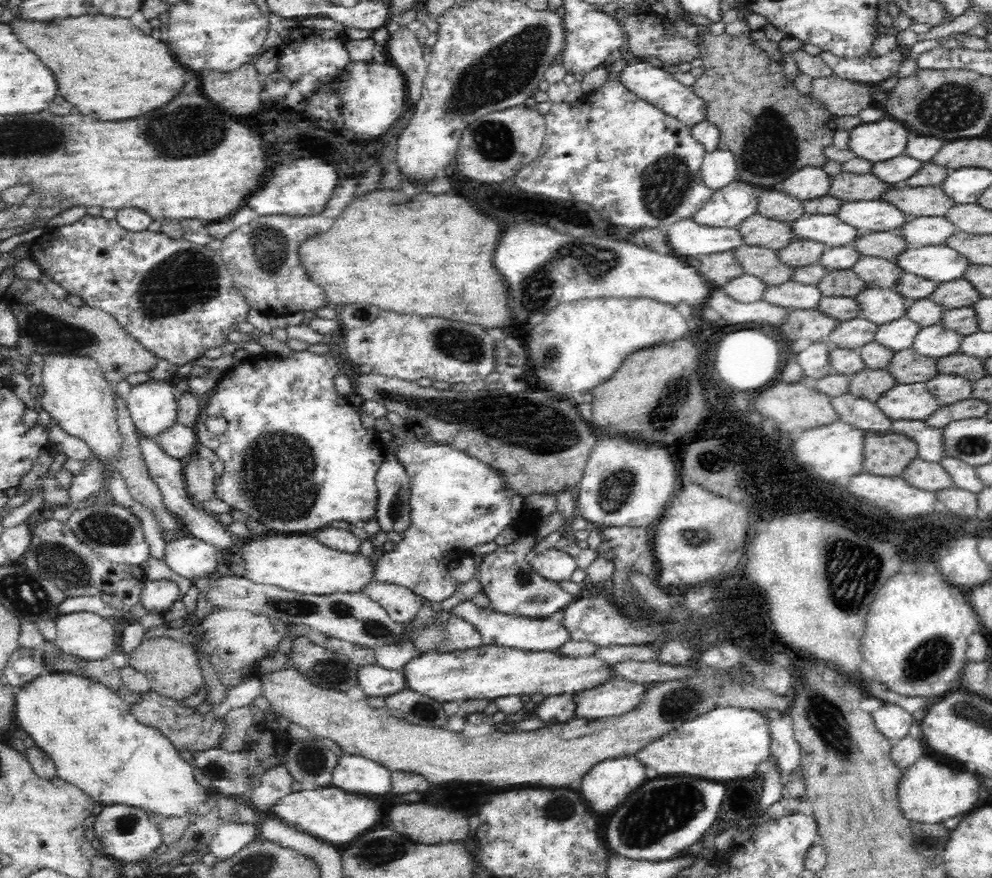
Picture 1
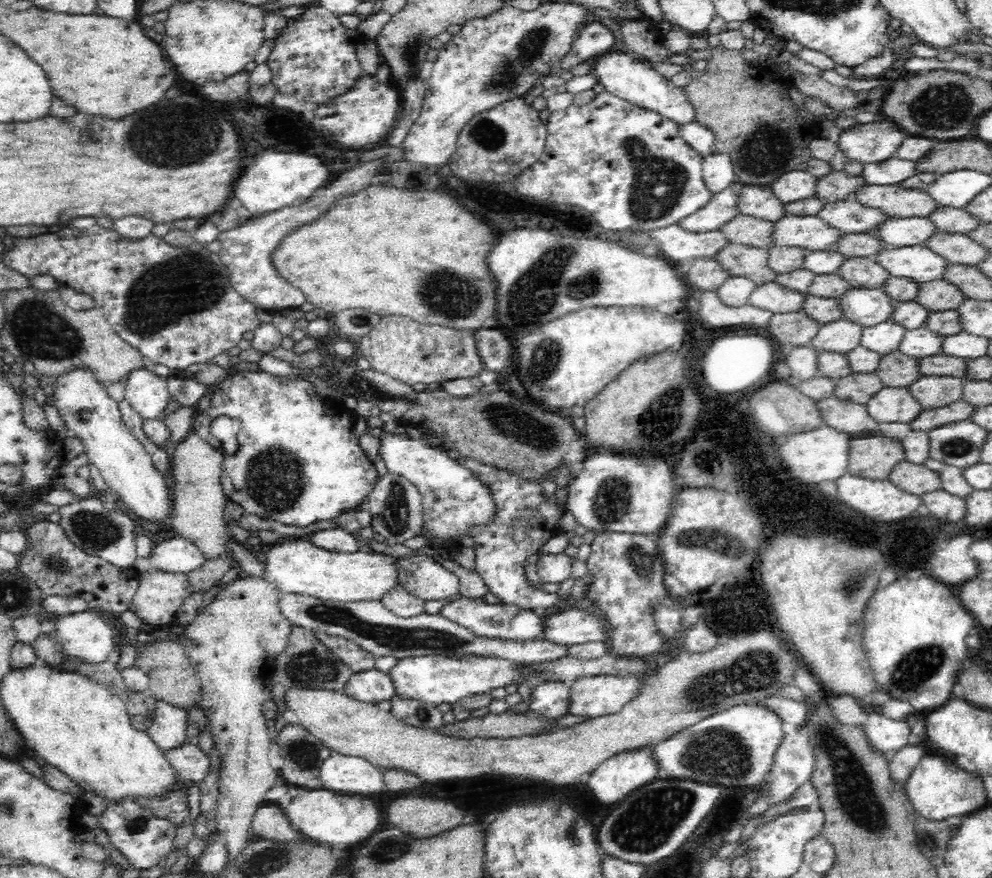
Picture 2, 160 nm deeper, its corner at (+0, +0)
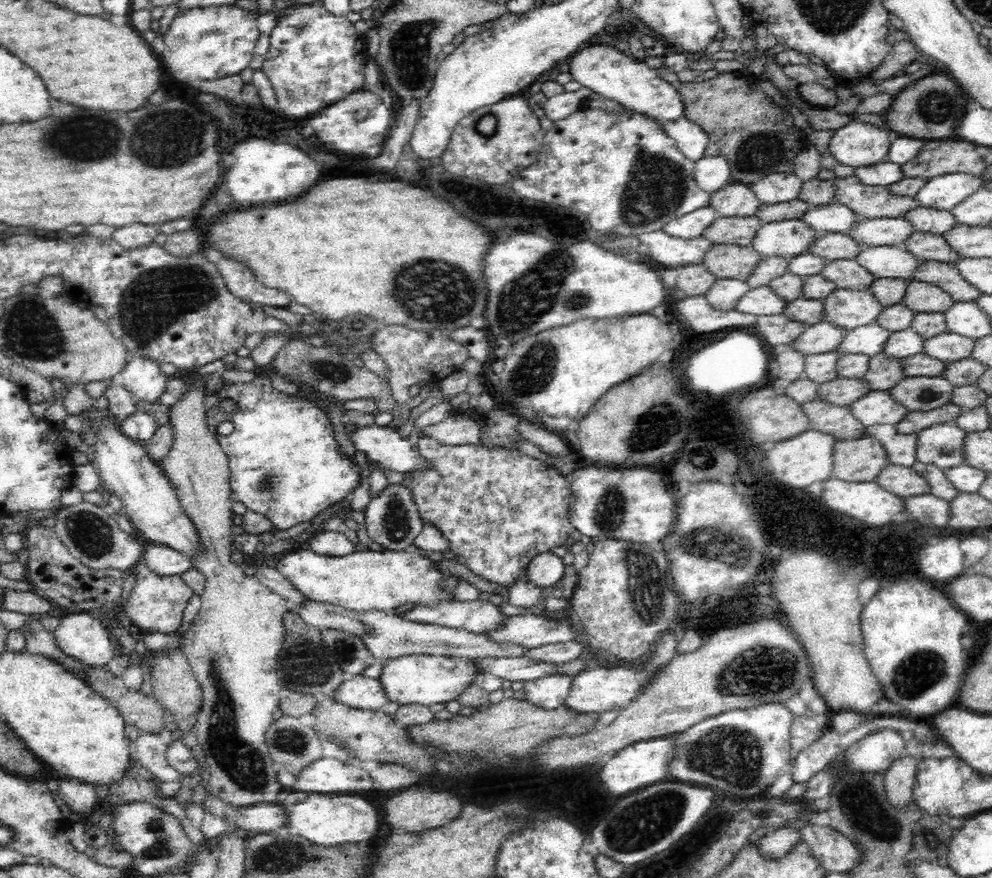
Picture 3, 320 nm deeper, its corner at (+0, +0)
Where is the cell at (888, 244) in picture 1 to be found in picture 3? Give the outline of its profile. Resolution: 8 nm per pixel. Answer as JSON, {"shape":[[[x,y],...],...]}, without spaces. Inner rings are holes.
{"shape":[[[824,233],[814,242],[809,252],[816,256],[824,257],[829,261],[838,259],[855,259],[863,250],[860,241],[849,234]]]}

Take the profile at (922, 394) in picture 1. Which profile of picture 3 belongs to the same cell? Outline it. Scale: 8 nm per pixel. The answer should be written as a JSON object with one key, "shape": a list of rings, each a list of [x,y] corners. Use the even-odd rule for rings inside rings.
{"shape":[[[873,390],[850,406],[856,419],[864,425],[896,425],[908,416],[910,409],[892,397],[890,391]]]}

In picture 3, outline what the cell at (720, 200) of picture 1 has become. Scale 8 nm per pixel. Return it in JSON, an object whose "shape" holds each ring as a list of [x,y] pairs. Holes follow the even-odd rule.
{"shape":[[[707,205],[704,208],[698,208],[698,211],[670,220],[662,231],[678,238],[691,239],[702,236],[706,228],[710,228],[718,217],[716,208]]]}

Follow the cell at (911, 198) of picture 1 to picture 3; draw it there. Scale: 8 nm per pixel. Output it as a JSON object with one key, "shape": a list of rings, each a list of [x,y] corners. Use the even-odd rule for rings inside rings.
{"shape":[[[854,176],[846,178],[835,178],[836,195],[834,202],[840,202],[848,206],[852,211],[858,213],[862,218],[874,219],[878,217],[902,217],[921,207],[915,196],[899,196],[893,194],[886,186],[868,186],[862,181],[856,180]]]}

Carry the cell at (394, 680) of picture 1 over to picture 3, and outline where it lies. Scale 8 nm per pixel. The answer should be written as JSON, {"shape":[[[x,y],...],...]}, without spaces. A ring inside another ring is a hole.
{"shape":[[[364,674],[348,677],[333,698],[350,707],[374,711],[381,710],[389,702],[379,678],[369,678]]]}

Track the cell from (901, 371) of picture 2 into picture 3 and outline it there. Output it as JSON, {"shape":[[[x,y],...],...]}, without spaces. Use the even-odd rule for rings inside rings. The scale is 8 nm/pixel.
{"shape":[[[884,351],[870,357],[870,366],[868,366],[868,370],[863,376],[870,383],[872,391],[890,391],[906,377],[902,359],[890,356]]]}

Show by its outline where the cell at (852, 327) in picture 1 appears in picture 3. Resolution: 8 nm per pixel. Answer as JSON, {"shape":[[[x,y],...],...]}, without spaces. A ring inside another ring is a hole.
{"shape":[[[824,320],[814,326],[808,326],[806,332],[798,336],[798,340],[789,346],[807,355],[826,354],[838,351],[846,334],[848,330]]]}

